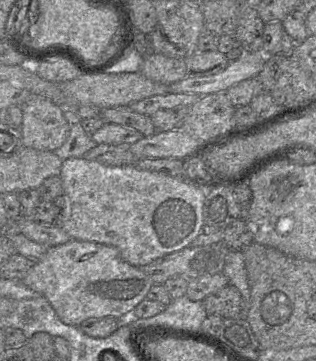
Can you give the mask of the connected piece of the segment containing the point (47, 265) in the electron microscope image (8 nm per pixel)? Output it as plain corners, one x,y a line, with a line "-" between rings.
71,239
69,242
48,247
43,257
35,260
27,275
21,280
27,287
43,295
55,310
59,319
72,326
79,326
89,318
115,317
127,319
135,307
147,297
153,281
141,268
124,261
119,250
110,245
92,241

